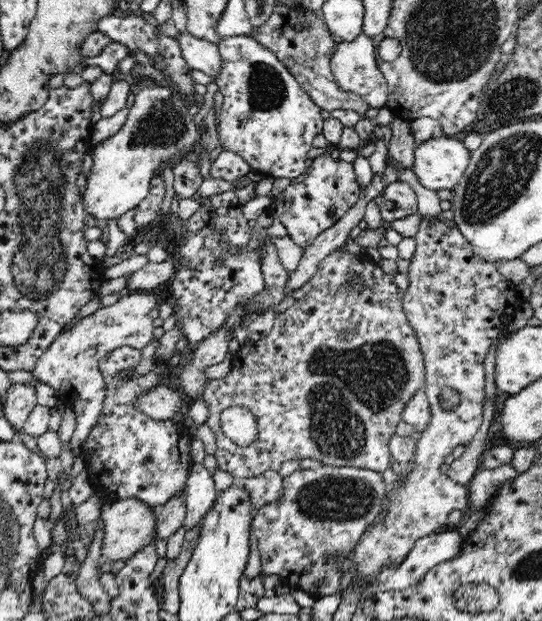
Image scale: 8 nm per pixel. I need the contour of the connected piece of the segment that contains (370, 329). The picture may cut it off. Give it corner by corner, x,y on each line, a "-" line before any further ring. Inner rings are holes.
340,249
332,251
327,257
319,261
315,275
302,288
305,291
305,296
296,300
294,305
291,305
291,307
277,315
272,330
265,338
260,339
258,342
247,341
246,344
240,346
233,354
232,369
229,375
222,379
212,379
201,397
209,406
207,425
211,427
216,435
217,449
214,456
218,463
218,469
227,471
227,473
233,475
237,480
259,475
259,473
263,473
269,469
278,470
289,459
302,460
306,457
319,459
324,465
333,467
349,466
371,469
382,473
386,469
389,469
394,462
388,443
390,437
396,433
395,429
397,425
402,421
403,410
410,402
410,399
426,386
427,368
425,368
423,352
421,351
414,327
411,327
402,306
404,292
395,284
394,277
385,273
381,267
377,266
377,262
369,255
353,254
347,252
347,250
341,251
-
233,405
248,407
256,417
258,434
256,439
251,442
251,445
247,447
239,447
239,445
233,444
220,427
221,413
228,407
233,407

